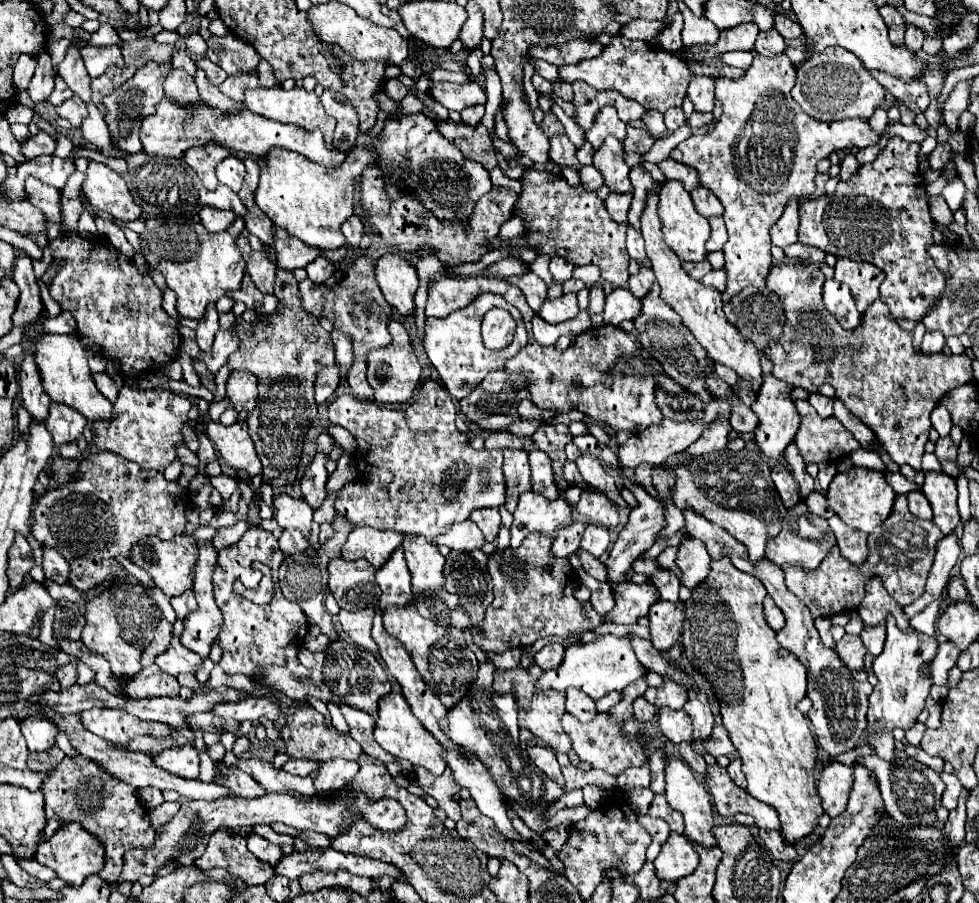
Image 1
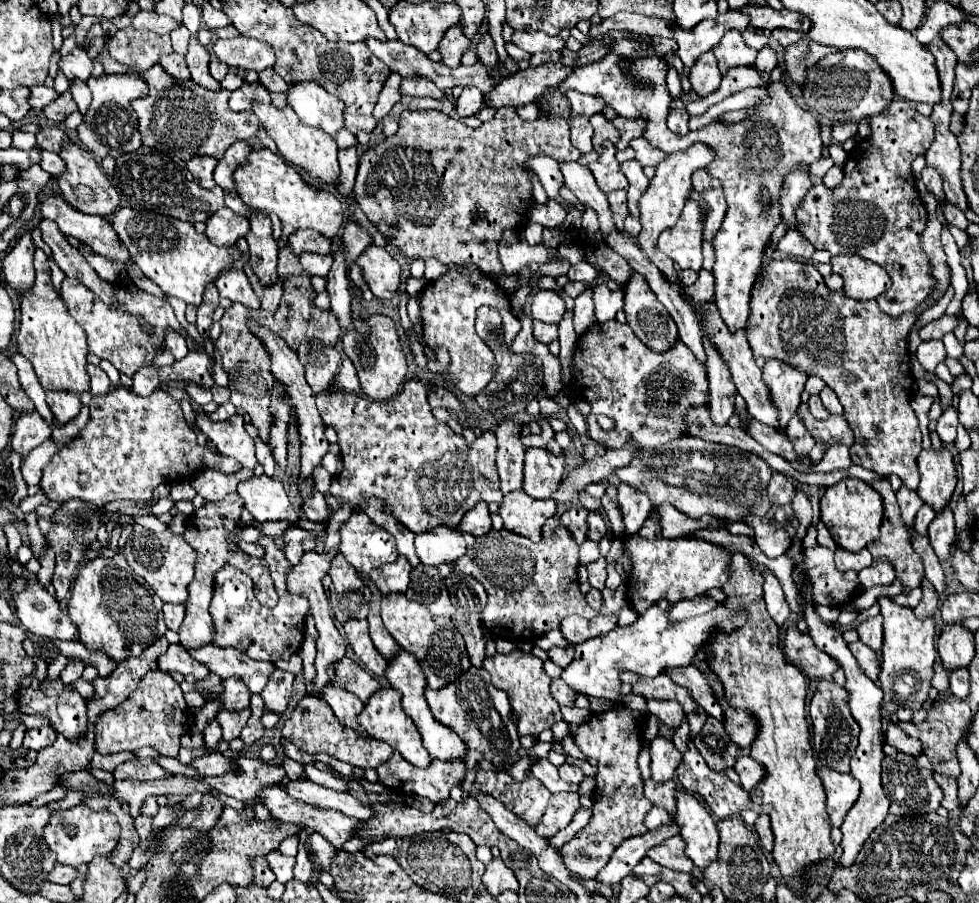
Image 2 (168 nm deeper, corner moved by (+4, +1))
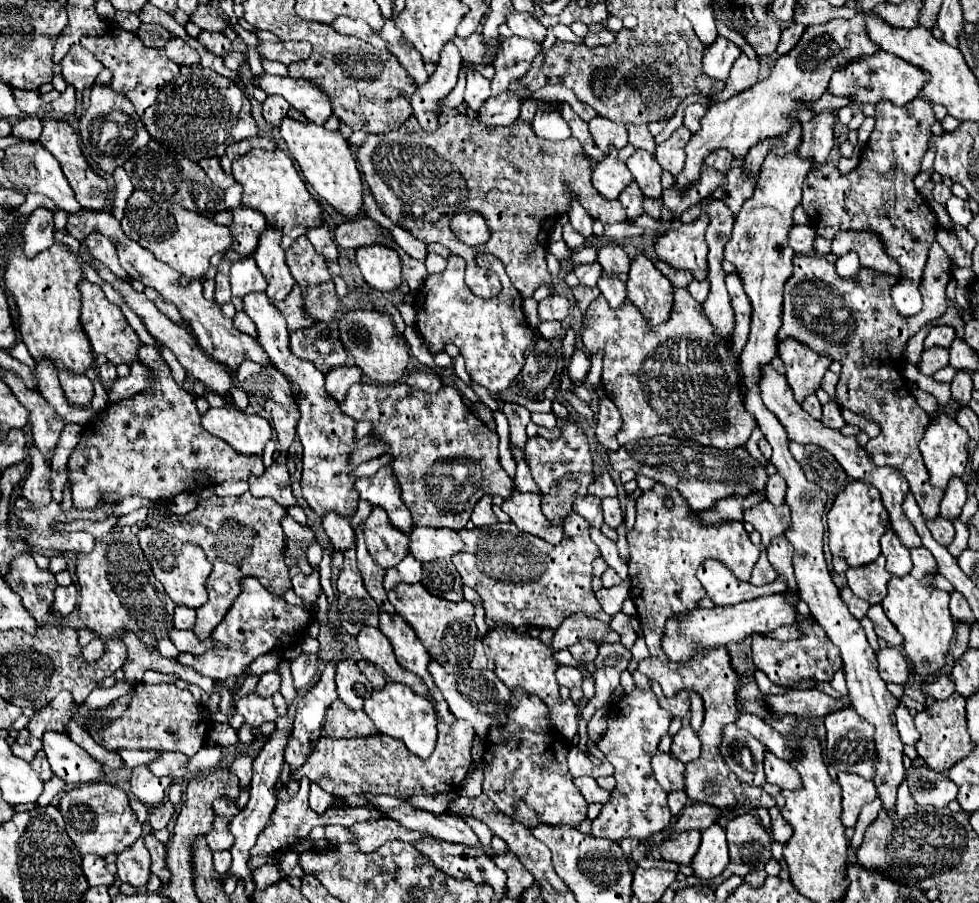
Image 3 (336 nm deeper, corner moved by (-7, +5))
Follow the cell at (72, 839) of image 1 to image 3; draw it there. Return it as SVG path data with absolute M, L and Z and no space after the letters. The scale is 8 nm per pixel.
M87 783L67 791L59 801L59 811L67 823L67 833L79 851L93 853L99 857L107 857L109 853L121 853L131 847L143 833L137 815L129 807L127 793L109 783Z

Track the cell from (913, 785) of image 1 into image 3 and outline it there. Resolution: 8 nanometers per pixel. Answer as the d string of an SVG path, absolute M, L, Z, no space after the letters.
M909 767L907 781L911 785L911 793L919 805L933 805L945 807L949 801L957 797L957 785L943 773L923 769L923 767Z

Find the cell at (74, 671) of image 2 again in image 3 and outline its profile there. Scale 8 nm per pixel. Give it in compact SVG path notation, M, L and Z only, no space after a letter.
M95 637L89 645L83 647L83 657L87 657L89 661L93 661L93 659L99 659L103 655L103 651L105 651L103 639L101 637Z

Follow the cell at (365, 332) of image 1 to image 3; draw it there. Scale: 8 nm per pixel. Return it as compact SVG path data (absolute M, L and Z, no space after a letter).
M351 365L351 367L335 367L331 369L331 373L325 375L327 381L327 393L335 399L335 401L345 401L345 393L353 383L359 383L363 377L361 369Z

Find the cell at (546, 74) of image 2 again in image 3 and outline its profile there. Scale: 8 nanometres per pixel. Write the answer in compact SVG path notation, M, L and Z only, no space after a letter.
M505 91L499 97L491 97L483 103L483 109L477 111L477 119L481 123L485 123L487 127L503 127L503 125L511 125L511 121L515 121L519 117L519 107L521 101L525 99L525 91Z

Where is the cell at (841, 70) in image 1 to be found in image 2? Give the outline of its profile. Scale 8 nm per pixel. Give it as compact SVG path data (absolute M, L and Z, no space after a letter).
M840 49L808 69L808 77L802 85L802 99L808 109L824 121L860 123L866 117L882 113L882 109L886 109L894 99L894 91L888 75L880 71L876 61L872 61L868 53L862 53L858 49Z

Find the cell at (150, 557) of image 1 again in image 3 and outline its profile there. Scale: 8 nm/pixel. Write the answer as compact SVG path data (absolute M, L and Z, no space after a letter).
M145 527L139 531L139 543L141 549L151 563L151 569L159 583L163 585L165 593L171 597L175 605L185 605L185 607L201 607L207 603L207 591L205 591L205 581L211 573L211 563L207 561L203 549L199 549L193 543L181 543L177 539L171 539L169 535L161 535L163 531L157 531L153 527Z

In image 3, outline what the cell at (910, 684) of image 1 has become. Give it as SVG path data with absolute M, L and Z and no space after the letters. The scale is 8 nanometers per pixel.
M911 575L893 577L881 605L891 623L905 637L903 649L905 657L913 663L913 677L927 681L929 675L939 673L955 635L955 621L949 613L949 593L933 587L933 575L925 575L923 579L913 579Z

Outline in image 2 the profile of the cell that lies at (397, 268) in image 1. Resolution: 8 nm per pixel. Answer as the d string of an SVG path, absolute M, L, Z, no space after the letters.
M370 245L356 261L364 269L364 279L378 299L392 299L400 291L400 265L382 247Z

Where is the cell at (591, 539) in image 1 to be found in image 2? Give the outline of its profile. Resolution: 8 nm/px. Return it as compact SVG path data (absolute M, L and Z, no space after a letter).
M592 511L588 513L588 539L590 541L600 541L602 537L606 535L606 525L604 525L604 519L598 511Z

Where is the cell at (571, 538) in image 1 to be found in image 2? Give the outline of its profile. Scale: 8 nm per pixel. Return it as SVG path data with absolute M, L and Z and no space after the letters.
M572 507L570 511L566 511L566 513L560 515L560 523L570 529L572 539L574 539L578 545L586 541L586 531L588 531L586 515L588 515L588 511L582 509L582 507Z

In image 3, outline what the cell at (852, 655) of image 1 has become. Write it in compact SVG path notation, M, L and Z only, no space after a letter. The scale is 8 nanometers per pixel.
M895 647L879 649L877 659L879 659L879 675L883 677L885 683L905 685L909 681L911 665L907 665L907 659L903 657L903 653L899 649L895 649Z

